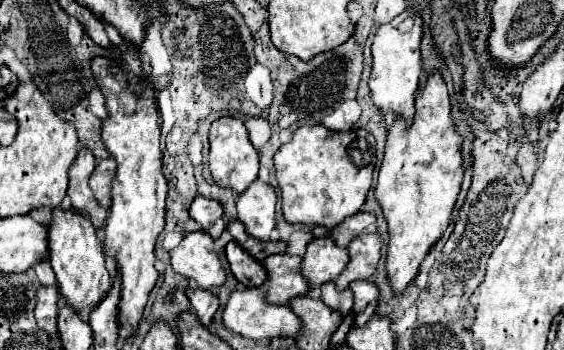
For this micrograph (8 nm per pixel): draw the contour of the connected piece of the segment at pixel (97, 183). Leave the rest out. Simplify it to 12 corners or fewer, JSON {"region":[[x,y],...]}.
{"region":[[102,160],[90,176],[90,188],[100,206],[110,208],[110,188],[116,162]]}

